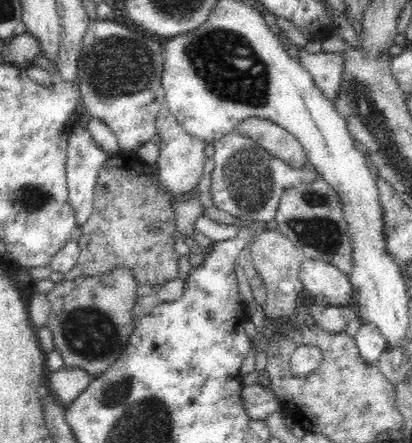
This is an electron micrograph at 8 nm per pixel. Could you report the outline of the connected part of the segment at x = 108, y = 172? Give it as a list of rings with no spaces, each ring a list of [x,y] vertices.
[[[123,153],[107,161],[97,176],[92,214],[80,227],[80,274],[98,276],[114,268],[132,271],[140,296],[132,314],[134,321],[149,316],[160,304],[158,289],[178,278],[175,212],[168,198],[154,186],[155,177],[149,175],[150,170],[134,153]]]

